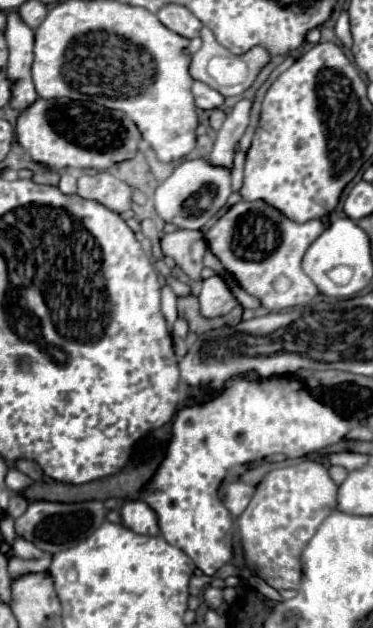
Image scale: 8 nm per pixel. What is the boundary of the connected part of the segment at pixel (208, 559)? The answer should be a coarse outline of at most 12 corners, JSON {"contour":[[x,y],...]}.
{"contour":[[294,375],[178,409],[138,499],[212,577],[232,559],[228,469],[338,443]]}

